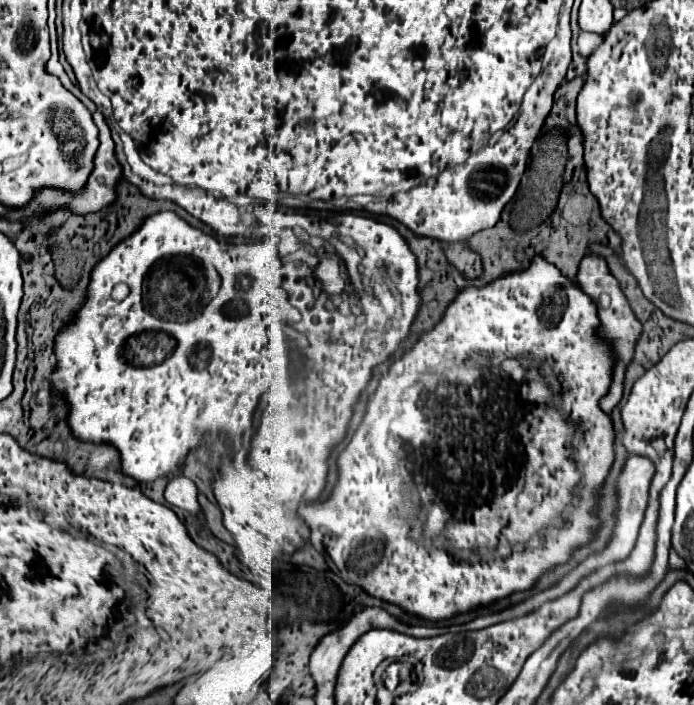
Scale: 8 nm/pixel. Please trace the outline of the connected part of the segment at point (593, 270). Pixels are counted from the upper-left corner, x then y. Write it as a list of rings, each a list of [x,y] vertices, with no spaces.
[[[586,254],[578,266],[578,274],[576,274],[576,280],[580,284],[580,288],[590,294],[596,304],[598,304],[598,316],[602,320],[602,328],[600,328],[600,336],[602,338],[608,338],[616,348],[618,352],[618,364],[614,366],[614,380],[612,380],[612,388],[610,392],[600,400],[600,408],[604,412],[612,412],[616,408],[616,404],[622,400],[622,392],[624,392],[624,376],[626,376],[626,366],[630,364],[630,358],[634,358],[634,346],[642,334],[642,324],[640,320],[634,316],[624,292],[620,290],[620,284],[618,280],[610,274],[608,266],[606,266],[606,260],[598,254]]]

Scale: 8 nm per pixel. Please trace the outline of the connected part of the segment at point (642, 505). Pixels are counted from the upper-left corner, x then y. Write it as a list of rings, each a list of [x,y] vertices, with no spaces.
[[[630,456],[626,466],[624,466],[624,472],[620,474],[620,480],[618,480],[618,524],[616,524],[616,532],[614,532],[614,538],[612,542],[608,544],[606,550],[598,552],[598,554],[592,554],[584,564],[580,564],[576,570],[572,570],[560,584],[556,584],[554,588],[550,590],[544,590],[532,598],[528,598],[526,602],[520,602],[500,614],[486,614],[486,616],[478,616],[476,620],[472,620],[468,624],[468,630],[480,630],[480,628],[486,628],[486,626],[492,626],[492,624],[498,624],[498,622],[506,622],[510,618],[518,618],[522,614],[530,614],[534,610],[538,610],[538,606],[542,606],[544,602],[550,602],[554,598],[560,598],[562,594],[568,594],[570,590],[574,590],[582,578],[590,576],[592,572],[596,572],[598,568],[602,566],[608,566],[608,564],[614,564],[614,562],[622,562],[630,556],[634,544],[636,544],[636,538],[638,538],[638,530],[640,530],[640,524],[642,524],[642,518],[644,518],[644,510],[646,510],[646,504],[648,504],[648,488],[650,488],[650,478],[654,478],[654,462],[650,462],[650,458],[642,458],[642,456]]]

